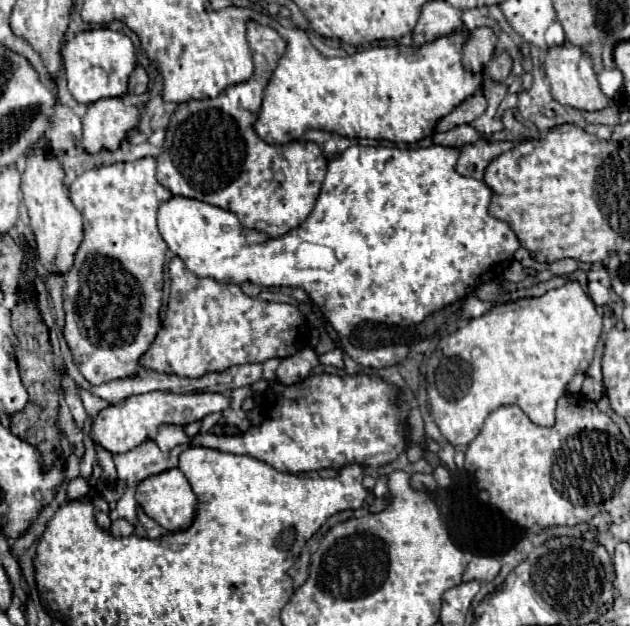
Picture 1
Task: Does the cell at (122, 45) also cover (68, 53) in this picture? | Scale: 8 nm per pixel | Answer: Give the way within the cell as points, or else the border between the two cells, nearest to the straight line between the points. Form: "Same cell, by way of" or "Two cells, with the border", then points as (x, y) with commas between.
Same cell, by way of (119, 48)

